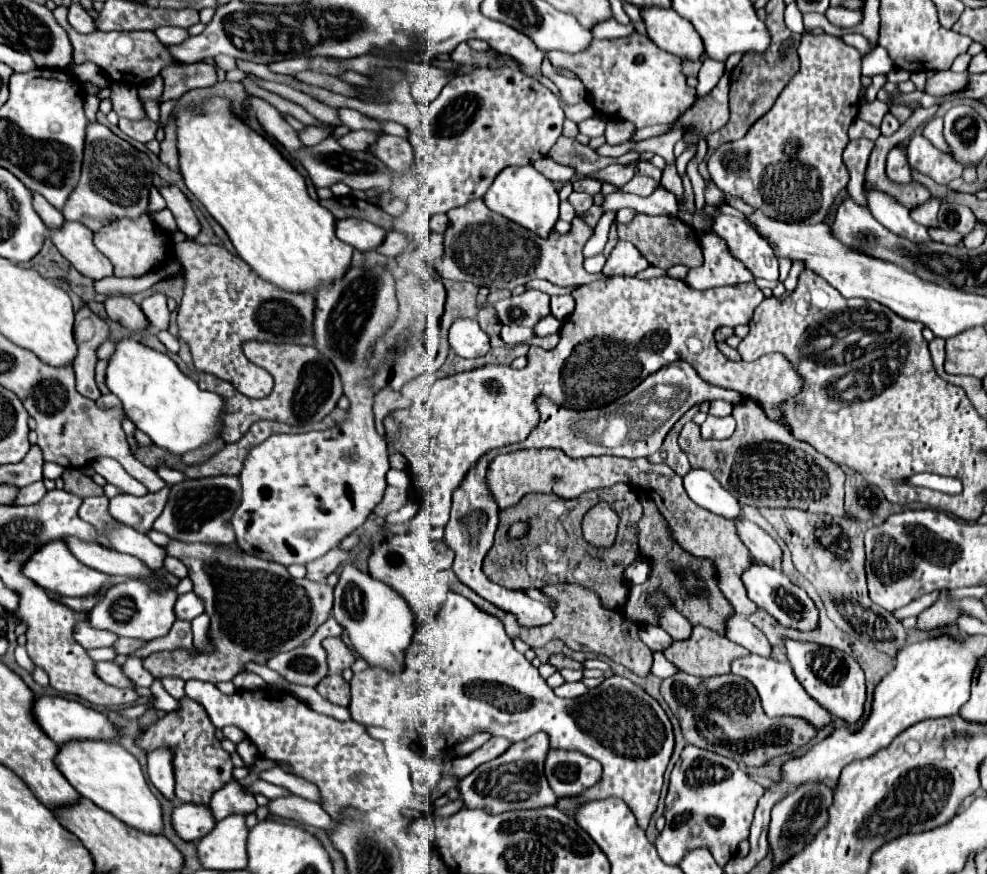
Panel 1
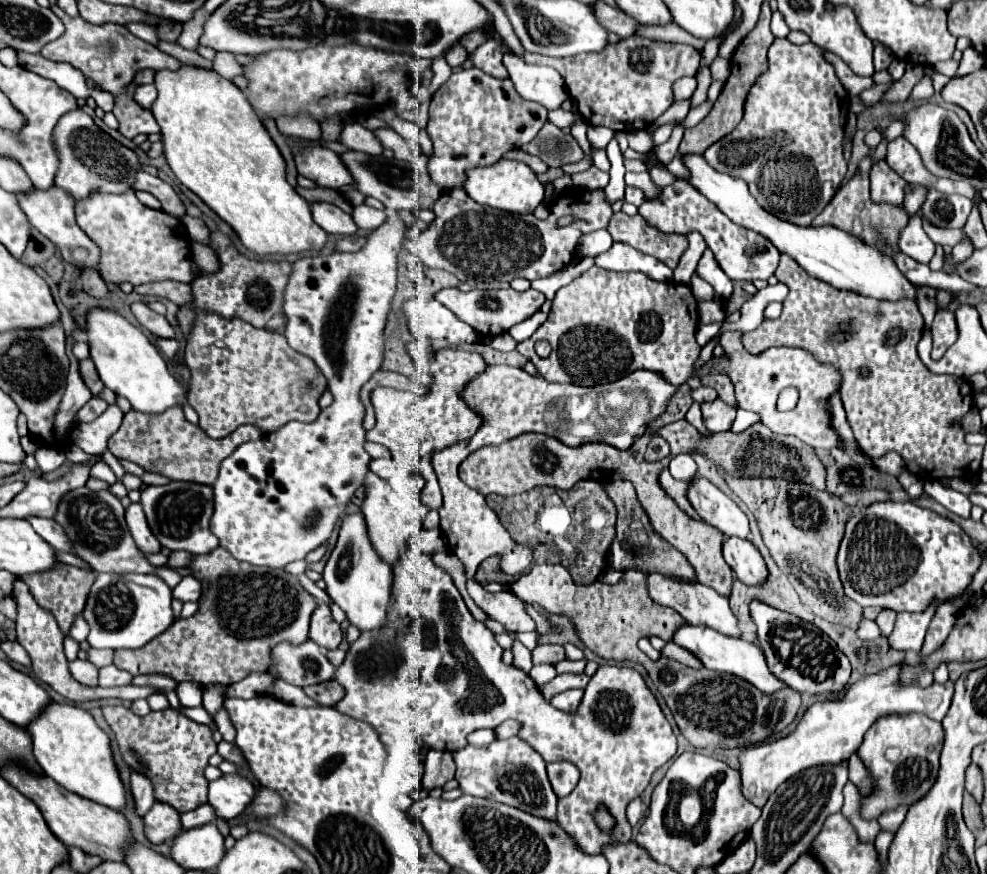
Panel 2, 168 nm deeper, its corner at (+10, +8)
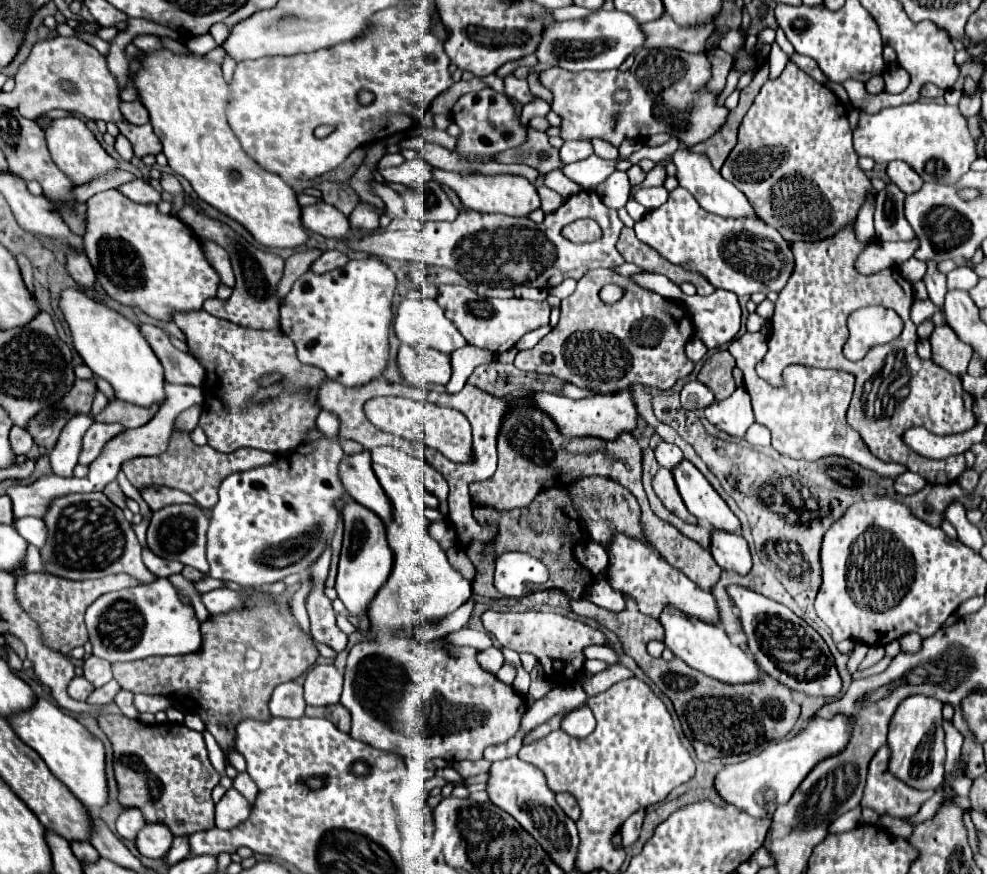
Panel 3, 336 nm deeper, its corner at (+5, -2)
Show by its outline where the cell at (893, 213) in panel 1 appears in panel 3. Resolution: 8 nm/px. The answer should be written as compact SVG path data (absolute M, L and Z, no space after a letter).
M929 262L927 264L929 270L923 278L925 286L927 286L927 292L929 292L929 300L941 308L943 312L943 300L945 300L945 292L947 292L947 276L937 272L937 264L935 262Z

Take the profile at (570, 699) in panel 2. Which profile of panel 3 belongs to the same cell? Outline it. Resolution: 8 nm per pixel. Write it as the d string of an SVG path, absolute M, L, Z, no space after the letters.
M573 710L571 714L567 714L567 718L563 718L563 726L561 726L569 736L575 738L585 738L595 730L595 716L589 710Z

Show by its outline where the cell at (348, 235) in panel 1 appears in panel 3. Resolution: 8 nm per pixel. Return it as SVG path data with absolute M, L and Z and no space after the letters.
M317 202L311 206L305 206L301 210L303 226L311 232L317 232L325 238L347 238L349 232L349 220L331 204Z

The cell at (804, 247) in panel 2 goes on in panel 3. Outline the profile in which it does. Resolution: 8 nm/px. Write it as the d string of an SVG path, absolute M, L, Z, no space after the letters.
M681 146L671 156L671 160L677 166L677 174L675 176L679 180L679 186L689 190L705 212L711 212L711 214L717 214L717 216L725 216L725 218L739 218L739 216L757 218L755 212L751 210L751 204L747 202L745 194L741 190L737 190L731 182L723 180L721 174L711 166L711 162L709 162L709 158L705 154L699 154L699 152L693 152L693 150Z

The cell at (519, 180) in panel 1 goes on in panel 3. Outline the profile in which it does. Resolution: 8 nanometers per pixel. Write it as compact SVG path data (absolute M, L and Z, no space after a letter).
M439 172L437 176L439 182L445 182L451 186L461 202L477 212L485 214L507 214L507 216L527 216L529 212L539 208L539 194L535 186L523 178L523 176L513 176L513 174L497 174L497 176L487 176L487 174L461 174L461 172Z

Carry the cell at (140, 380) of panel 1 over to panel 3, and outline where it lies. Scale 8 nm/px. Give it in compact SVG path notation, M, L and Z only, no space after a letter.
M65 288L59 294L59 308L71 330L73 348L79 352L83 362L93 370L95 376L105 378L119 400L151 406L165 400L163 392L163 368L149 348L149 342L139 332L139 326L129 322L119 312L91 300L81 288Z

